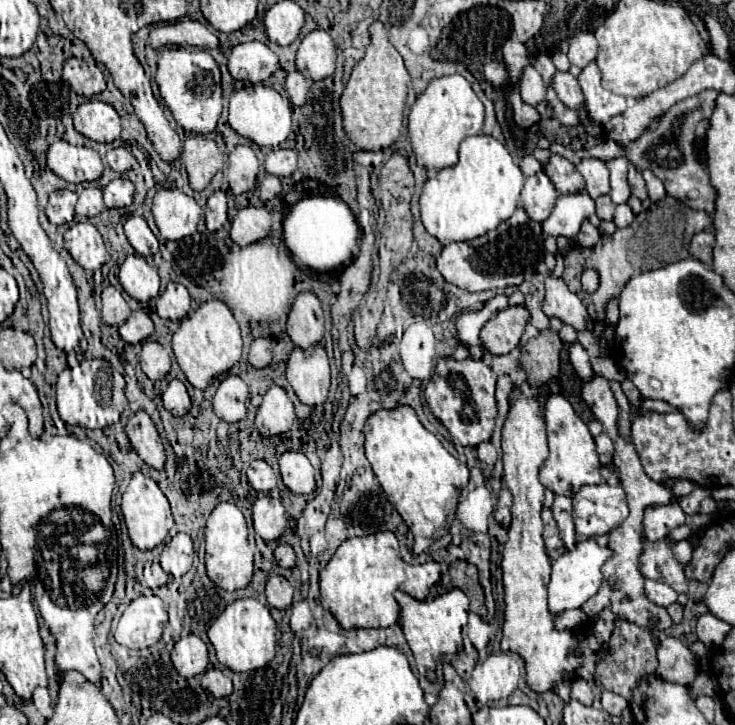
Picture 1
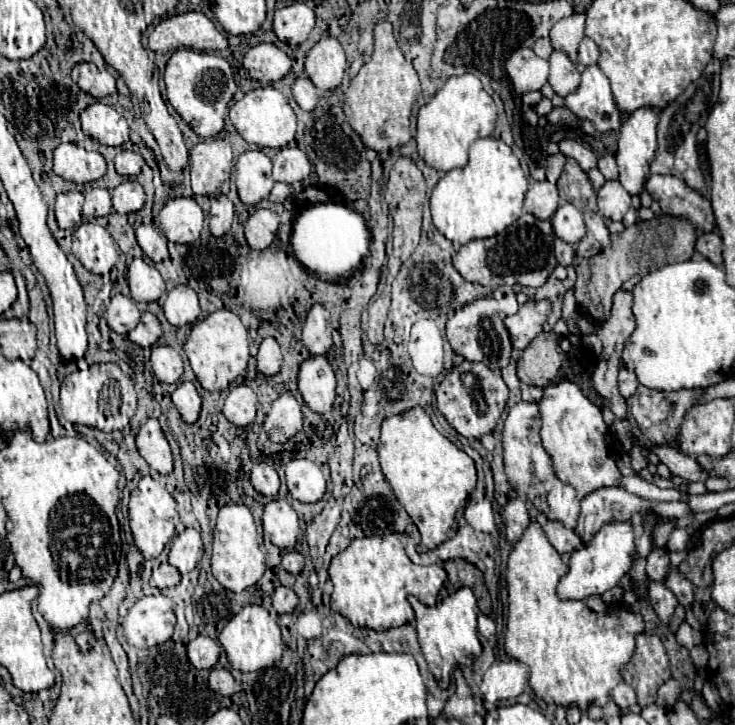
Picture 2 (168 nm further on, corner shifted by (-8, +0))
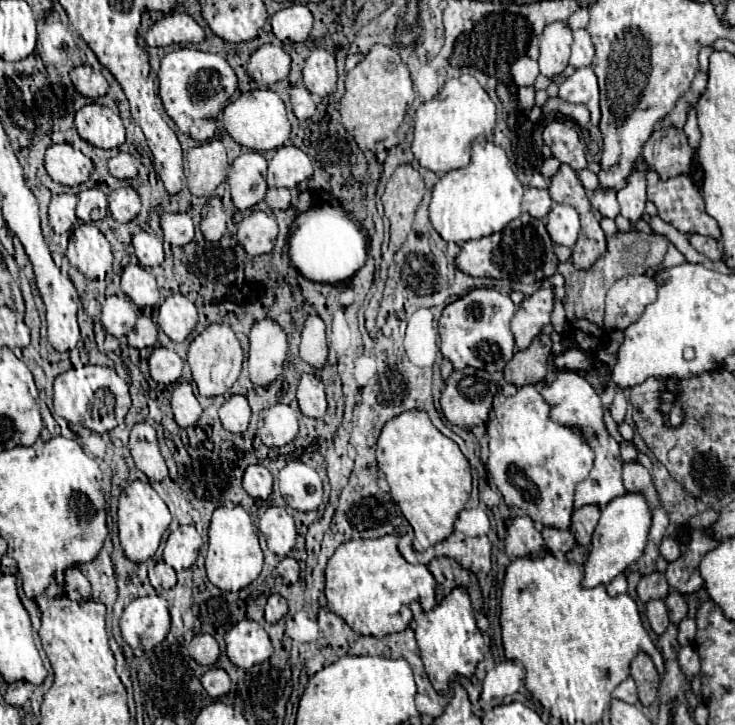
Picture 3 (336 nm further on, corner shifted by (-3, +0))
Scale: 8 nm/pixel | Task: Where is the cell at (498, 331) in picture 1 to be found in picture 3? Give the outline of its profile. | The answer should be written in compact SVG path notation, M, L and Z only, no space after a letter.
M538 289L534 295L526 297L516 315L512 317L512 333L518 349L526 349L530 341L550 323L550 313L554 309L552 289Z

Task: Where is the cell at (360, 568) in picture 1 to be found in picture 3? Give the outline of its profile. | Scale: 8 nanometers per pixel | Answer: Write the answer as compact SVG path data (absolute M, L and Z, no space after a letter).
M384 535L380 539L352 539L336 549L336 553L328 559L326 567L326 599L328 609L342 617L352 631L360 635L386 637L390 633L404 631L412 621L410 603L417 601L425 611L430 611L436 602L436 581L428 567L424 564L410 565L396 547L396 535Z

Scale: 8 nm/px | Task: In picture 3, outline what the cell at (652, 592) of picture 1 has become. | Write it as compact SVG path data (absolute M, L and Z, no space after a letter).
M656 599L656 601L650 601L646 605L646 617L648 617L648 623L652 627L652 631L656 635L662 635L670 623L668 619L668 611L666 611L666 605L662 599Z

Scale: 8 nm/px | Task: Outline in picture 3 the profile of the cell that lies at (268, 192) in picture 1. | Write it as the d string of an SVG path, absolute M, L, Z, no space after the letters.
M270 189L264 201L268 203L270 209L288 209L292 205L292 197L288 189Z

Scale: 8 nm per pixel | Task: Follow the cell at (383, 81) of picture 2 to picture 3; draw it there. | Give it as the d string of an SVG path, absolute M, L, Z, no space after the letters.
M374 45L370 53L346 75L346 91L340 99L340 123L350 135L354 135L362 151L376 151L380 143L388 149L404 141L404 135L408 131L404 115L408 99L412 97L414 87L406 63L402 63L400 55L394 49L386 45Z

